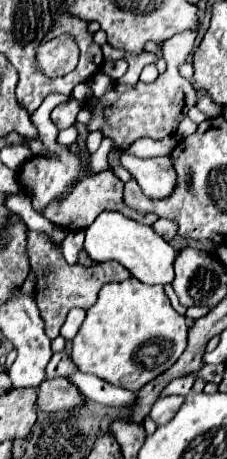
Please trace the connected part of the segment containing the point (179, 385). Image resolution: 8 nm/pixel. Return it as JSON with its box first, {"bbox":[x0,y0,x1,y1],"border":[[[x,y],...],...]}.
{"bbox":[160,373,196,397],"border":[[[196,373],[194,375],[188,375],[188,377],[182,377],[182,379],[174,379],[164,393],[160,393],[160,397],[164,395],[186,395],[190,389],[192,389],[192,383],[196,379]]]}

